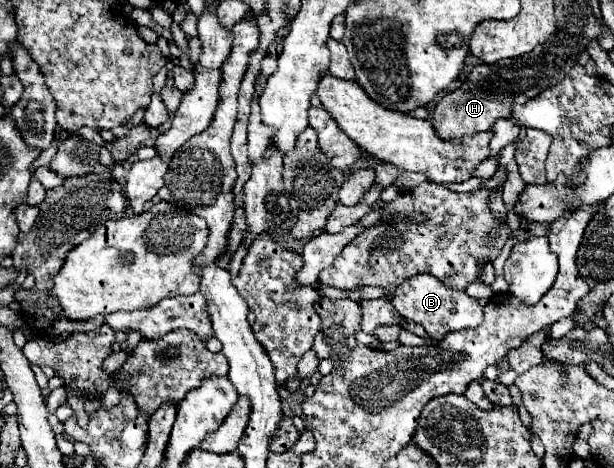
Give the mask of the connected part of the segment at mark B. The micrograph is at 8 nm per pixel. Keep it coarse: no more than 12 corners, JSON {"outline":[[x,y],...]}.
{"outline":[[417,274],[393,292],[405,320],[437,342],[477,328],[483,308],[465,290]]}

